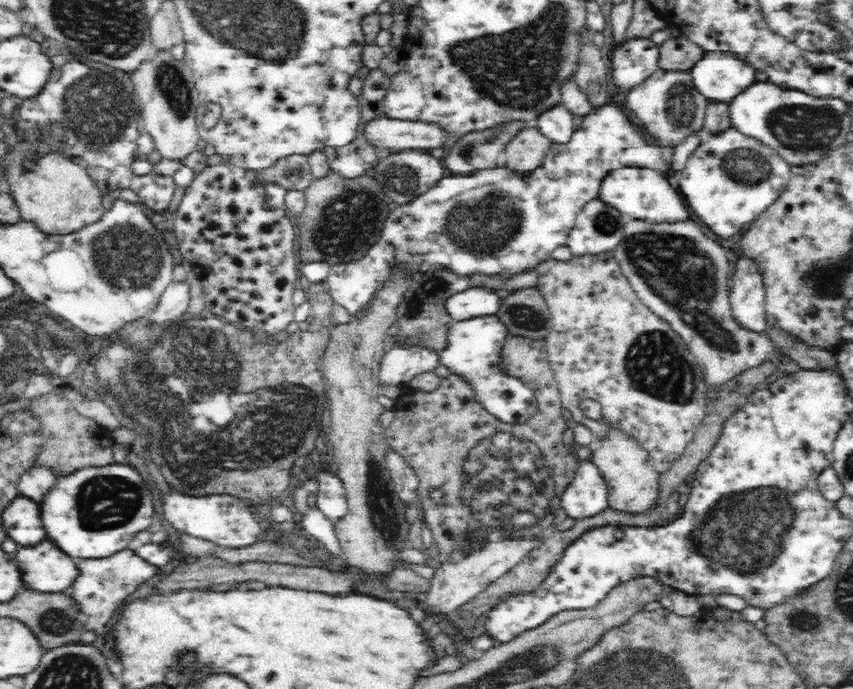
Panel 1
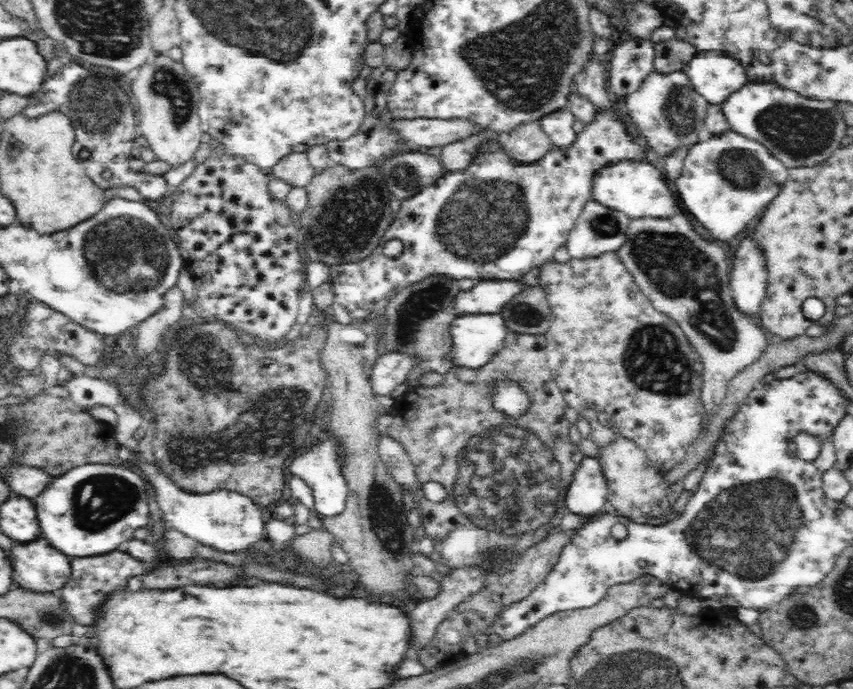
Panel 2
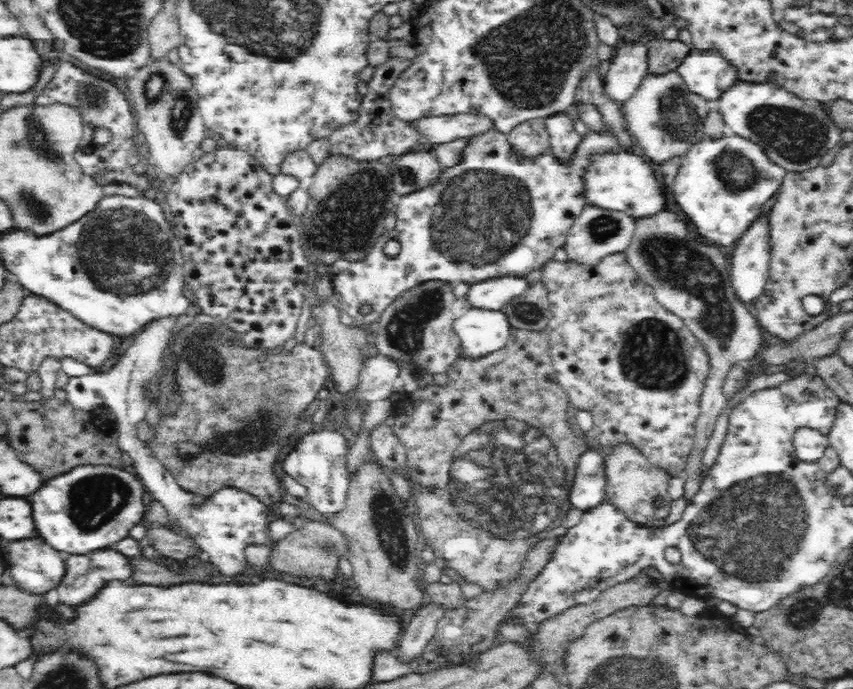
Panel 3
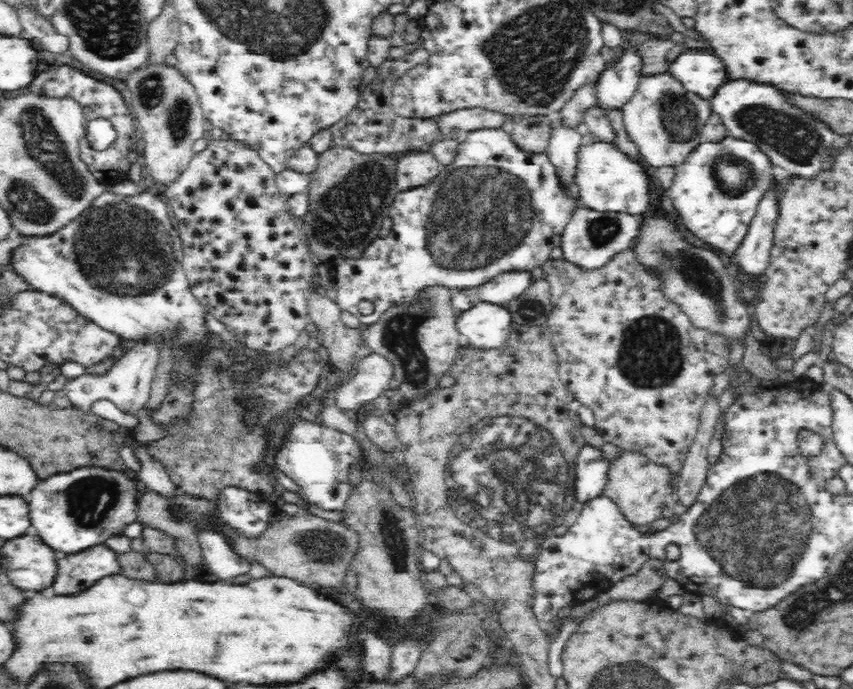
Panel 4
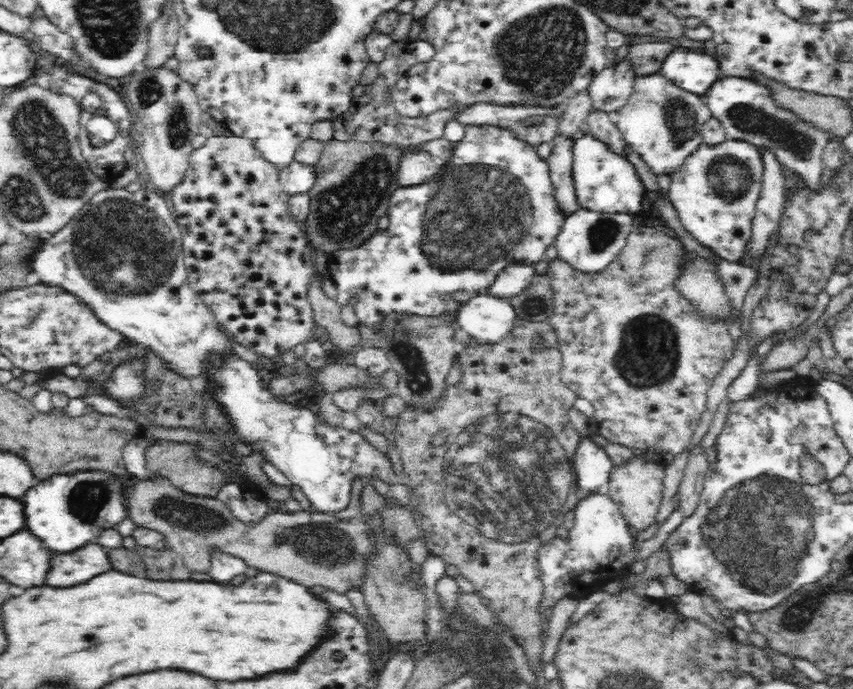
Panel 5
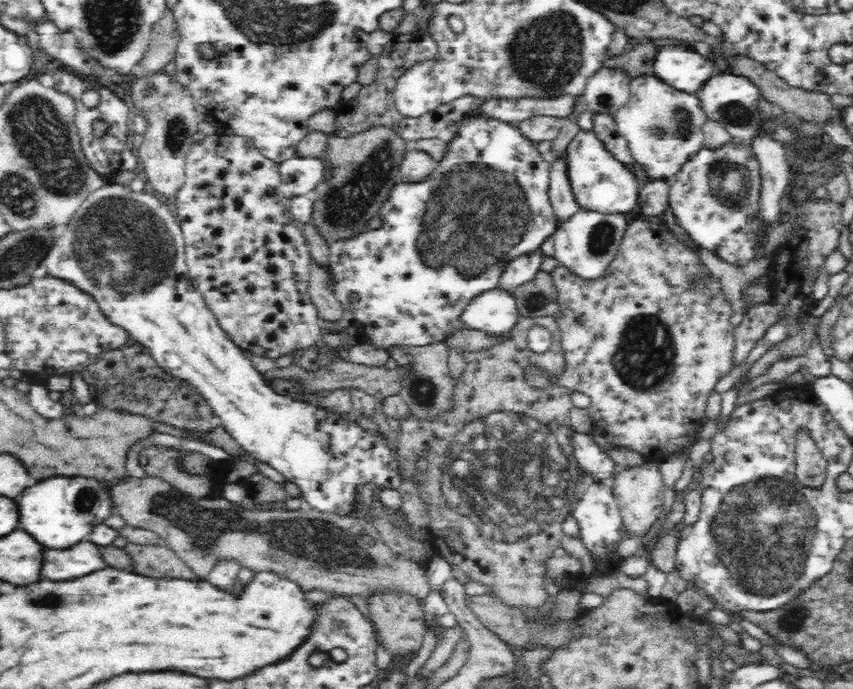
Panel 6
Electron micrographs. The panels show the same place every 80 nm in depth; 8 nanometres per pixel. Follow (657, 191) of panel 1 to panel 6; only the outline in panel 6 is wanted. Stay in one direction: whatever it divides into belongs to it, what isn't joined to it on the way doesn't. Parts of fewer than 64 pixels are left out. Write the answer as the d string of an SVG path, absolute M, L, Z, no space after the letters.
M579 129L565 151L565 175L576 203L585 211L629 214L637 207L641 181L624 164L612 157L594 131Z

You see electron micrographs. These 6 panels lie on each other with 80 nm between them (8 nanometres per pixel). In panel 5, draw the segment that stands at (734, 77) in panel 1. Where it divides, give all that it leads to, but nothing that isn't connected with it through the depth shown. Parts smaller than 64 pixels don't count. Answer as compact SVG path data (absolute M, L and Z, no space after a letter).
M678 45L664 56L658 73L672 85L698 95L708 90L721 71L717 59L708 52Z

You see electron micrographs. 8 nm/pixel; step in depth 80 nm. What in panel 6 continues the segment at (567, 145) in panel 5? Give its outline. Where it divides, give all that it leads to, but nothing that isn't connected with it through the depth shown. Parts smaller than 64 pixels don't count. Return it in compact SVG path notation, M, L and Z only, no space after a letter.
M565 160L549 165L549 186L547 188L547 199L552 208L558 225L570 220L574 214L581 212L581 207L576 203L565 175Z

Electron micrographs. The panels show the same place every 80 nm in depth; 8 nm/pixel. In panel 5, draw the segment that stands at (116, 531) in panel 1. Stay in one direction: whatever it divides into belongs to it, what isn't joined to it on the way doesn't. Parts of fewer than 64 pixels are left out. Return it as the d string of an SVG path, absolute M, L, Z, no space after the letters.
M77 472L71 475L51 476L38 486L26 490L26 494L22 496L26 518L24 526L50 550L76 550L78 546L90 543L90 538L102 528L114 527L116 522L126 519L120 501L120 490L122 483L118 478L108 477L108 474L104 473Z

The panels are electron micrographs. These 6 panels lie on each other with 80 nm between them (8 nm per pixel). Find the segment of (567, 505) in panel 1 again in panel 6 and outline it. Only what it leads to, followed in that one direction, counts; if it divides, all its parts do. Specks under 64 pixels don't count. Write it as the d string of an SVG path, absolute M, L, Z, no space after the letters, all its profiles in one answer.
M570 432L573 456L576 457L581 471L587 471L594 479L612 480L617 472L614 471L614 460L602 451L592 439L593 432Z

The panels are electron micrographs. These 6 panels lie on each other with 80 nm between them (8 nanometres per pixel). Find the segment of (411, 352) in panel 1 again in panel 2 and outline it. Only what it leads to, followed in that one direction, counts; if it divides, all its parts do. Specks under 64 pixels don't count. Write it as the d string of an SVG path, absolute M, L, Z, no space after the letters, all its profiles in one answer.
M389 352L377 355L366 376L374 398L390 396L398 384L404 383L410 364L412 364L412 358L402 353Z

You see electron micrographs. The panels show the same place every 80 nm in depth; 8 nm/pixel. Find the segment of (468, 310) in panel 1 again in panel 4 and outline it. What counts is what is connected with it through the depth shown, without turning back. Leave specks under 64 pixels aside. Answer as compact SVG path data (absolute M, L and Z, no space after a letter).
M508 270L477 290L479 298L506 304L526 291L531 284L532 274L528 270Z

